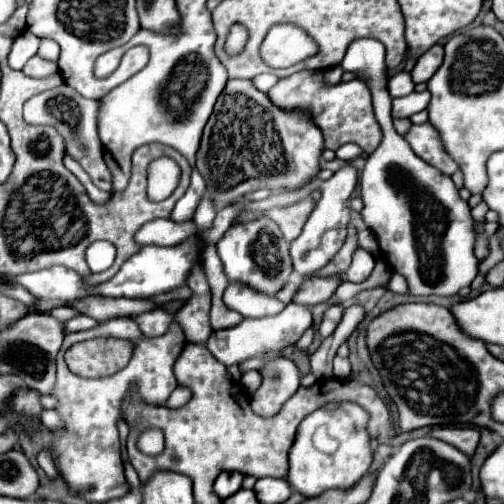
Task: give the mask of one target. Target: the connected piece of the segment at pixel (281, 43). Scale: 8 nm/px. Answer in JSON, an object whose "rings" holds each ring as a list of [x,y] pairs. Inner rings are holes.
{"rings":[[[278,24],[270,28],[260,48],[261,57],[270,68],[288,68],[316,54],[316,44],[294,24]],[[286,38],[288,40],[282,40]]]}

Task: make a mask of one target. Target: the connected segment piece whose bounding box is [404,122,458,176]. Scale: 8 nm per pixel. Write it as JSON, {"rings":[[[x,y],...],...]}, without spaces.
{"rings":[[[430,122],[412,124],[412,128],[406,132],[404,138],[408,140],[408,144],[416,156],[420,156],[424,162],[438,168],[446,176],[452,176],[458,170],[456,162],[444,152],[442,142],[438,138],[438,132]]]}

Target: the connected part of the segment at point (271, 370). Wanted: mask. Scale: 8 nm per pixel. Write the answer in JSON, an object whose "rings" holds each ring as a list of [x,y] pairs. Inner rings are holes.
{"rings":[[[272,356],[258,370],[262,376],[260,388],[252,394],[252,410],[258,416],[276,416],[282,404],[298,390],[300,370],[288,356]]]}

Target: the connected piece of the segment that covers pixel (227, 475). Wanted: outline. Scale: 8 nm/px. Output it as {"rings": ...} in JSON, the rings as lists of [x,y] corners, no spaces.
{"rings":[[[222,472],[214,482],[214,492],[224,500],[240,490],[242,480],[244,480],[244,476],[240,472]]]}

